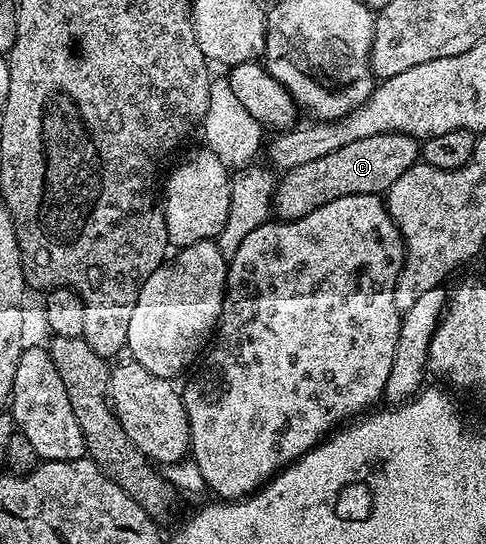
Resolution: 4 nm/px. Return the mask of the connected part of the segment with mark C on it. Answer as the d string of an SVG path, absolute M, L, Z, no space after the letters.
M399 131L384 135L361 137L328 155L317 157L315 161L305 161L303 165L290 167L275 184L273 215L276 220L300 219L337 197L350 195L382 196L401 173L405 173L421 159L420 140Z

